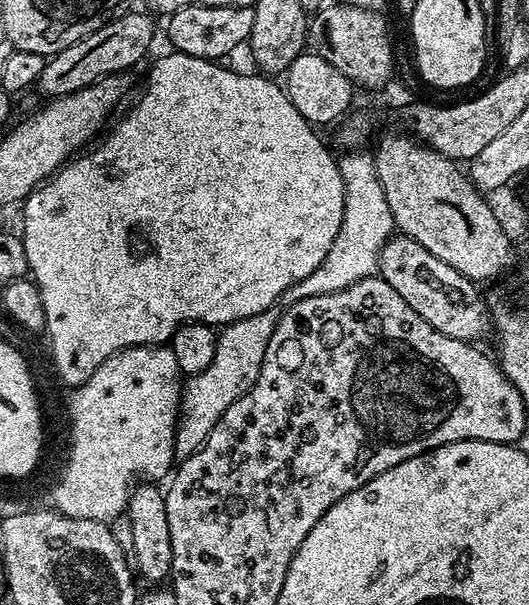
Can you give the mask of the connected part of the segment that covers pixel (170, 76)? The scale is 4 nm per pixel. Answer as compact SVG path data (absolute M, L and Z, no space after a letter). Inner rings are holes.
M167 53L149 68L140 99L120 119L117 117L111 123L110 129L99 139L100 147L65 162L22 203L22 241L28 274L40 290L44 327L50 328L52 338L56 338L56 354L64 378L79 386L89 378L93 368L99 368L106 359L128 346L171 343L174 332L184 322L204 322L213 328L223 328L277 305L286 288L306 280L306 276L326 260L330 244L334 244L334 236L338 236L338 228L342 228L344 185L337 155L332 155L327 144L316 135L319 134L317 127L304 119L294 104L290 104L288 91L281 83L260 72L239 74L236 70L227 70L216 60Z

